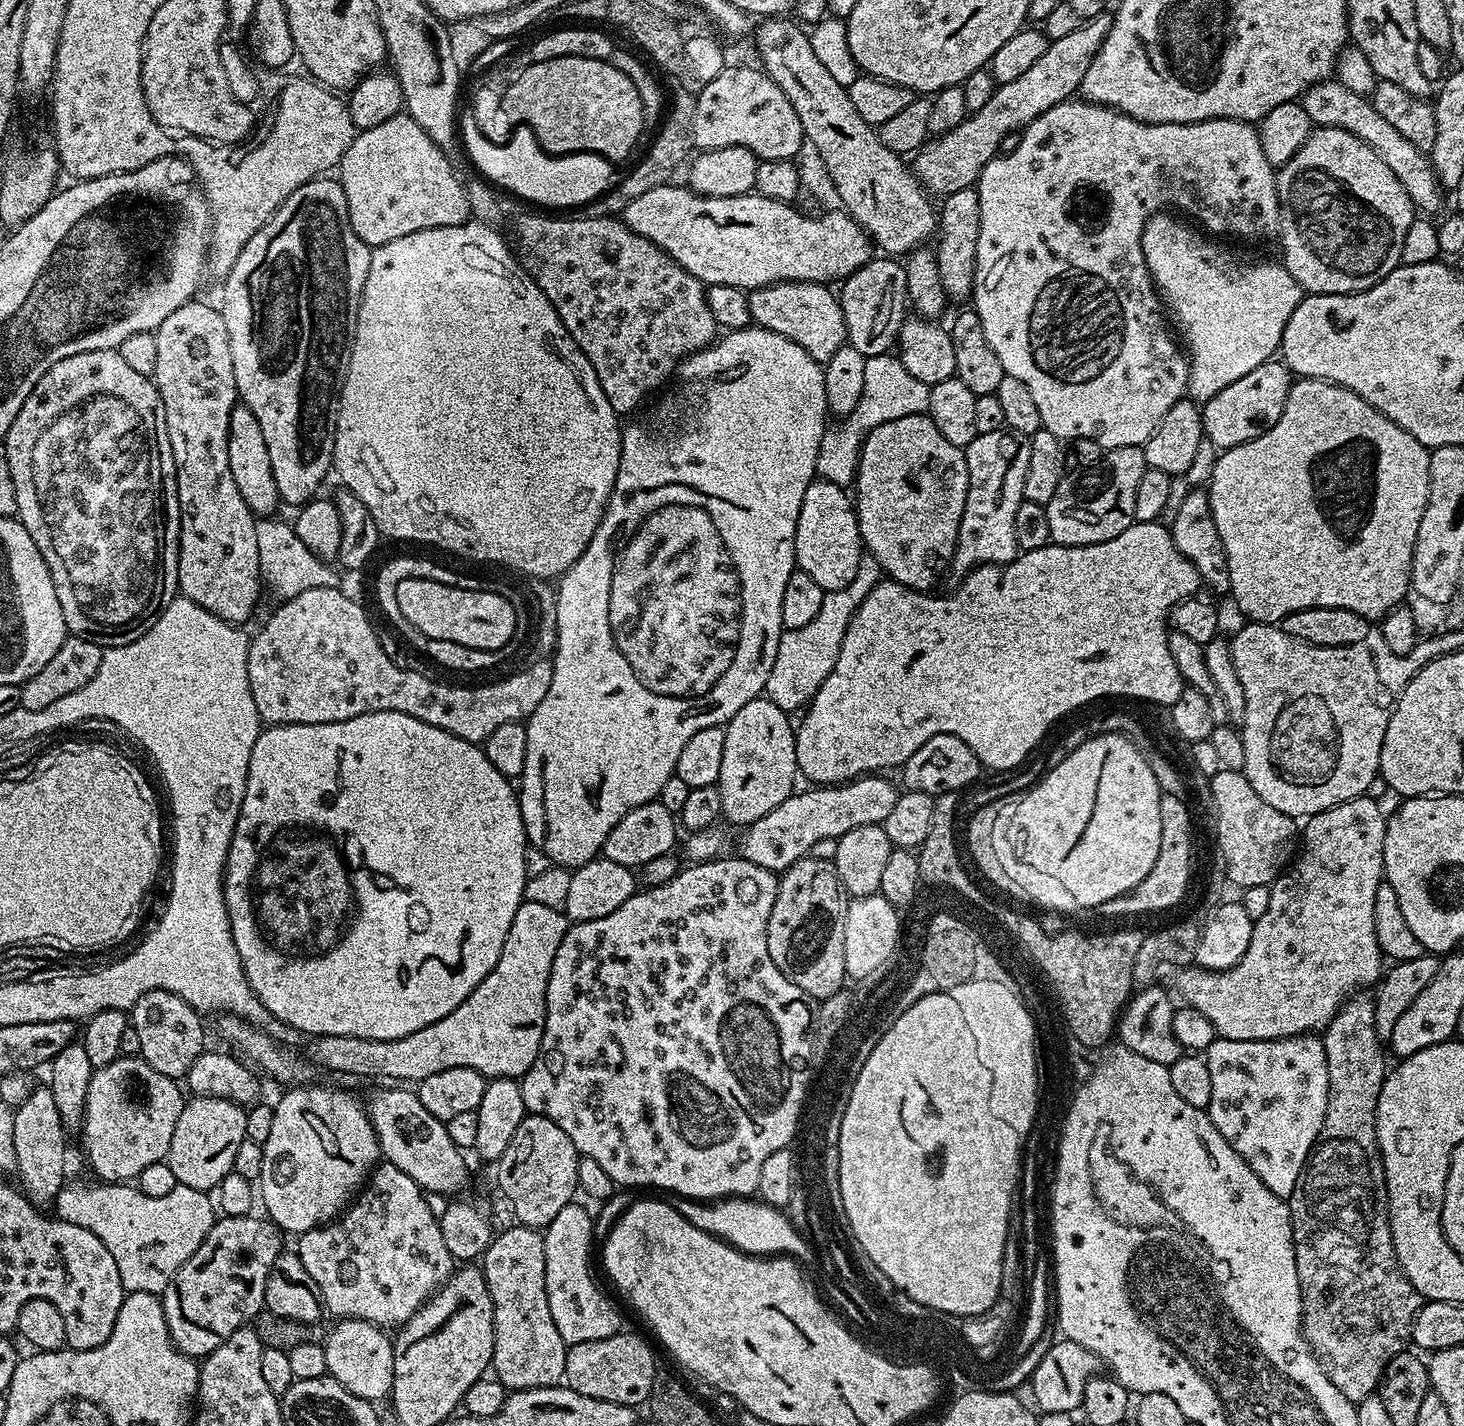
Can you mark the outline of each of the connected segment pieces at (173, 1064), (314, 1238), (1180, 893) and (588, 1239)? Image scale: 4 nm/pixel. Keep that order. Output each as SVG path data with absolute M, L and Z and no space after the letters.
M150 990L138 998L138 1002L130 1009L130 1026L138 1034L142 1045L140 1059L158 1074L166 1074L170 1079L179 1081L187 1077L190 1066L206 1050L204 1044L204 1024L201 1013L189 1006L178 994L170 994L166 990Z
M384 1162L372 1169L366 1187L343 1215L321 1227L299 1233L295 1254L302 1258L302 1266L306 1266L310 1278L314 1278L316 1291L327 1311L329 1308L340 1320L365 1320L392 1330L406 1323L447 1282L453 1274L454 1261L442 1239L437 1213L432 1213L424 1199L425 1193L410 1174L402 1174L398 1166Z
M1161 795L1156 809L1162 818L1162 842L1158 842L1158 858L1150 866L1150 874L1138 882L1126 896L1114 898L1106 905L1116 916L1144 916L1147 912L1164 912L1184 900L1192 880L1192 812L1184 800Z
M573 1202L562 1206L562 1210L558 1210L558 1215L554 1217L548 1224L548 1227L543 1229L544 1245L546 1246L546 1294L550 1298L550 1315L554 1318L554 1326L558 1326L558 1334L562 1334L564 1343L571 1346L578 1342L594 1342L598 1338L610 1338L614 1333L621 1331L620 1312L604 1297L602 1289L596 1285L596 1280L592 1277L592 1220L588 1217L588 1212L584 1208L579 1208L579 1203Z

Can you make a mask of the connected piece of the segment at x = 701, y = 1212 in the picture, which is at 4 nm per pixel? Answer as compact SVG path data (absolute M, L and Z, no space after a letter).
M727 1197L708 1202L679 1199L675 1208L691 1225L703 1232L719 1237L748 1255L789 1256L808 1262L814 1253L811 1243L794 1228L794 1223L781 1209L764 1201L747 1197Z

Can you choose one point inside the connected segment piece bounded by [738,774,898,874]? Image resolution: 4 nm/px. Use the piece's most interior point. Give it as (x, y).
(789, 832)

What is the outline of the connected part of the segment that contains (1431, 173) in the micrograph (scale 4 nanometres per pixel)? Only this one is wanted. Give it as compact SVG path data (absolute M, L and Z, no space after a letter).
M1329 78L1323 80L1321 84L1305 88L1302 103L1306 114L1310 114L1313 125L1321 128L1341 128L1362 138L1373 148L1382 158L1382 162L1386 162L1386 166L1390 166L1390 170L1394 170L1394 174L1398 174L1402 186L1406 186L1406 194L1410 194L1413 205L1419 211L1420 208L1424 211L1421 213L1432 214L1428 212L1439 210L1442 185L1440 177L1436 175L1436 169L1432 166L1431 159L1425 153L1420 152L1418 146L1414 146L1414 142L1402 138L1402 134L1398 134L1398 130L1394 130L1394 126L1390 126L1390 122L1386 122L1386 118L1382 118L1382 114L1378 114L1378 110L1374 110L1368 96L1348 90L1337 79Z

